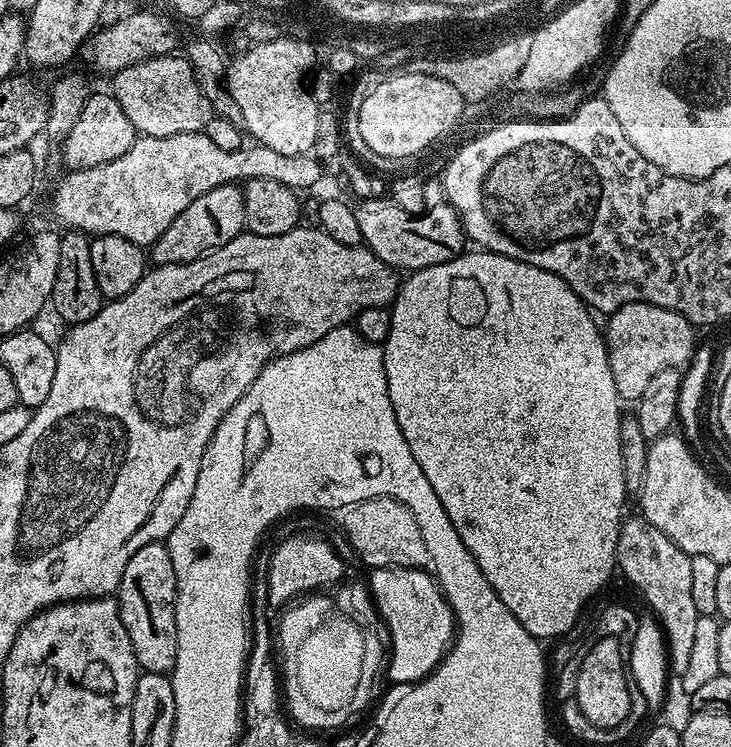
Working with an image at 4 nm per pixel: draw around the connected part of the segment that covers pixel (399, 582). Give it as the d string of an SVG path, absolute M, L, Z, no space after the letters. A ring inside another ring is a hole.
M384 567L373 569L369 575L371 599L390 630L386 674L397 684L423 681L444 658L455 635L455 616L448 600L435 579L423 569Z

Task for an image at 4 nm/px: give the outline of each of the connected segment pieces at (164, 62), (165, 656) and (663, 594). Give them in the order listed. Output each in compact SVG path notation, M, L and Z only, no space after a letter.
M183 55L152 56L123 68L111 77L111 95L126 112L126 118L136 127L137 133L146 136L169 136L203 132L210 119L208 100L200 88L200 81L191 64Z
M157 542L142 546L126 570L118 589L120 617L130 634L137 665L144 672L171 673L176 666L176 575L167 543Z
M637 518L625 519L620 525L618 534L618 546L616 547L616 567L624 576L644 595L644 600L649 604L651 615L655 616L661 630L664 631L664 638L668 650L668 662L673 673L679 674L686 670L686 662L690 659L690 650L694 639L696 617L698 615L694 606L692 587L690 579L690 562L692 557L683 552L658 526L654 526L649 520Z

